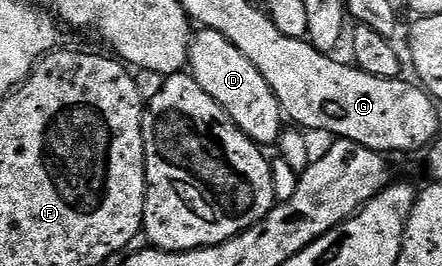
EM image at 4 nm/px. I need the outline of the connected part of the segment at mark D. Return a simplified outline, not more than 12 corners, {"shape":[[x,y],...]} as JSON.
{"shape":[[216,31],[191,41],[190,75],[254,144],[278,145],[283,108]]}

